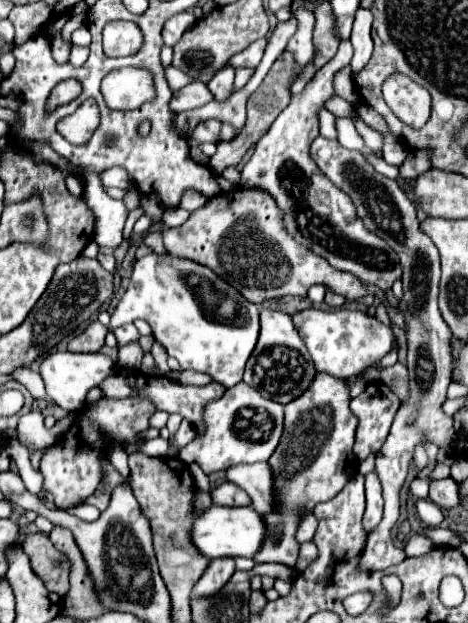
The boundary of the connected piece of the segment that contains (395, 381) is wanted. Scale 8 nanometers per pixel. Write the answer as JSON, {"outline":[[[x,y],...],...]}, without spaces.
{"outline":[[[396,362],[392,368],[382,368],[380,380],[398,396],[400,402],[410,396],[410,384],[408,384],[408,370],[404,364]]]}

